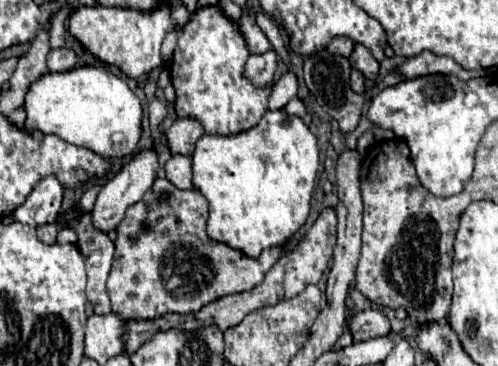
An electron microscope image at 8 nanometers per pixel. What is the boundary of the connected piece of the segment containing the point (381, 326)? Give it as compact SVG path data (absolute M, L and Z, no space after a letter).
M368 309L368 311L358 311L358 315L354 315L348 321L348 327L354 335L354 341L368 341L374 337L382 337L390 333L390 319L376 309Z

